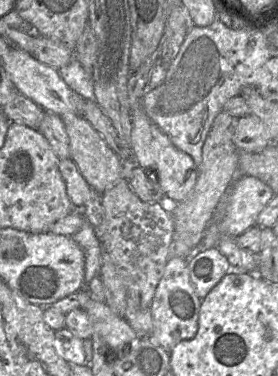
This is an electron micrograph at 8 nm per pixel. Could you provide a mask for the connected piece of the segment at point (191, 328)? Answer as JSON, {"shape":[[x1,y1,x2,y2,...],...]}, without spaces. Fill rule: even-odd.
{"shape":[[171,256,158,283,151,304,153,331,149,339,168,353,181,341,191,340,198,331,201,299,197,296,188,272,188,259]]}

